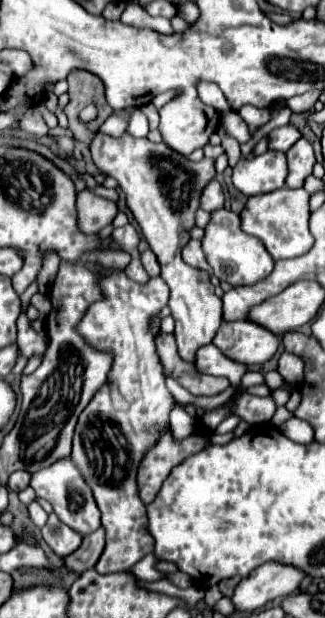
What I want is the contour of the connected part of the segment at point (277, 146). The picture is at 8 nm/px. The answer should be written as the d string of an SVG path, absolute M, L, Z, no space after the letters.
M282 126L270 132L268 136L268 150L276 152L288 152L296 142L300 140L300 132L292 126Z

